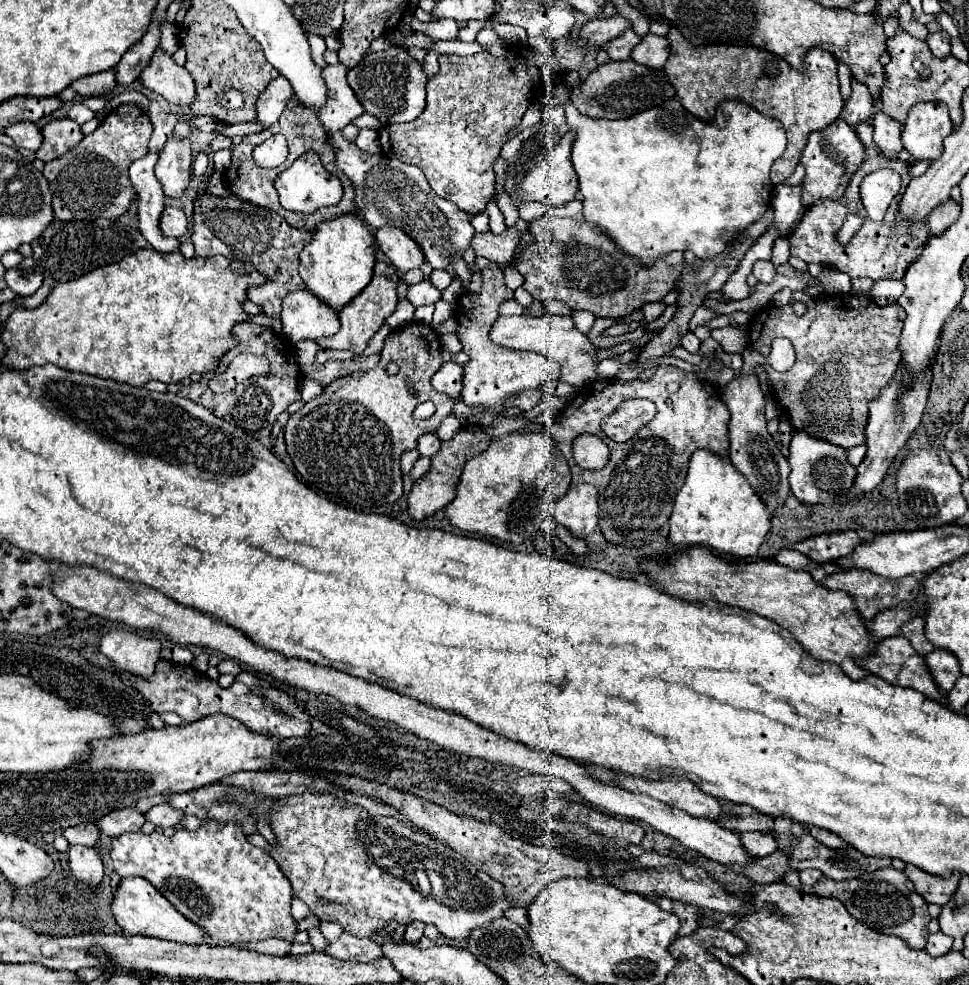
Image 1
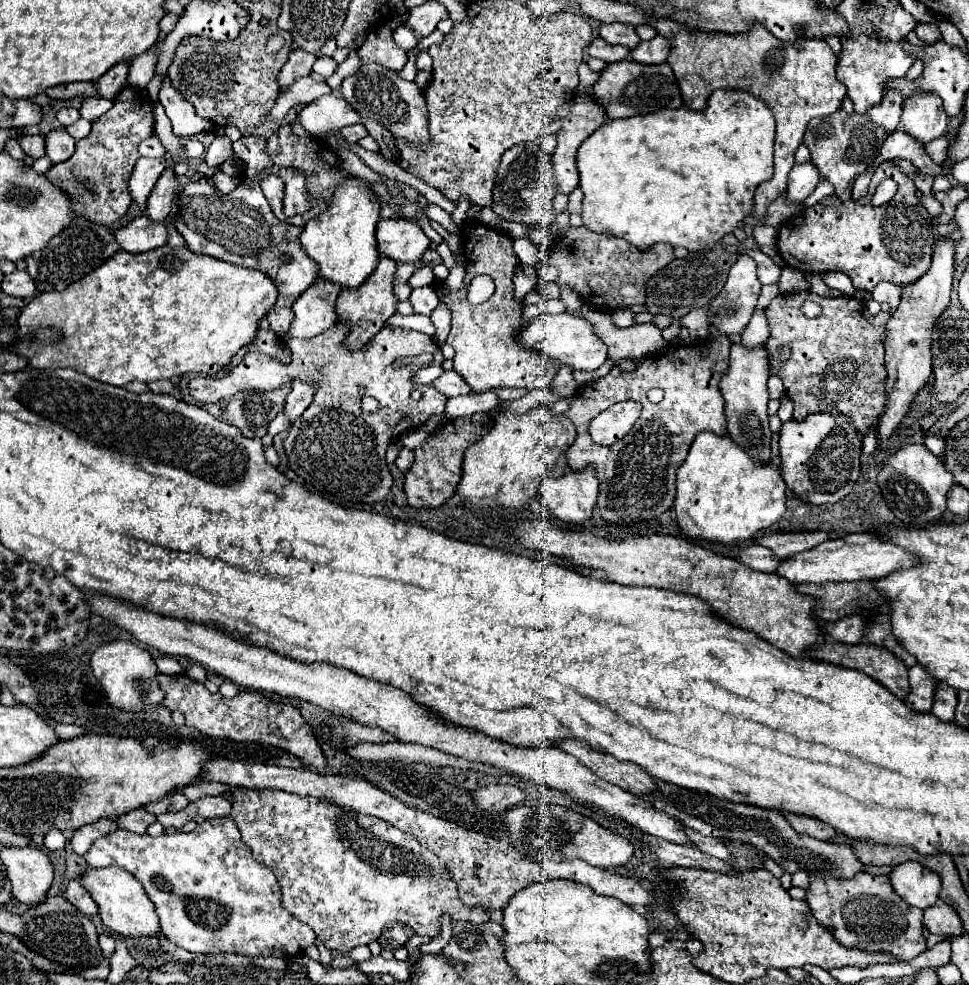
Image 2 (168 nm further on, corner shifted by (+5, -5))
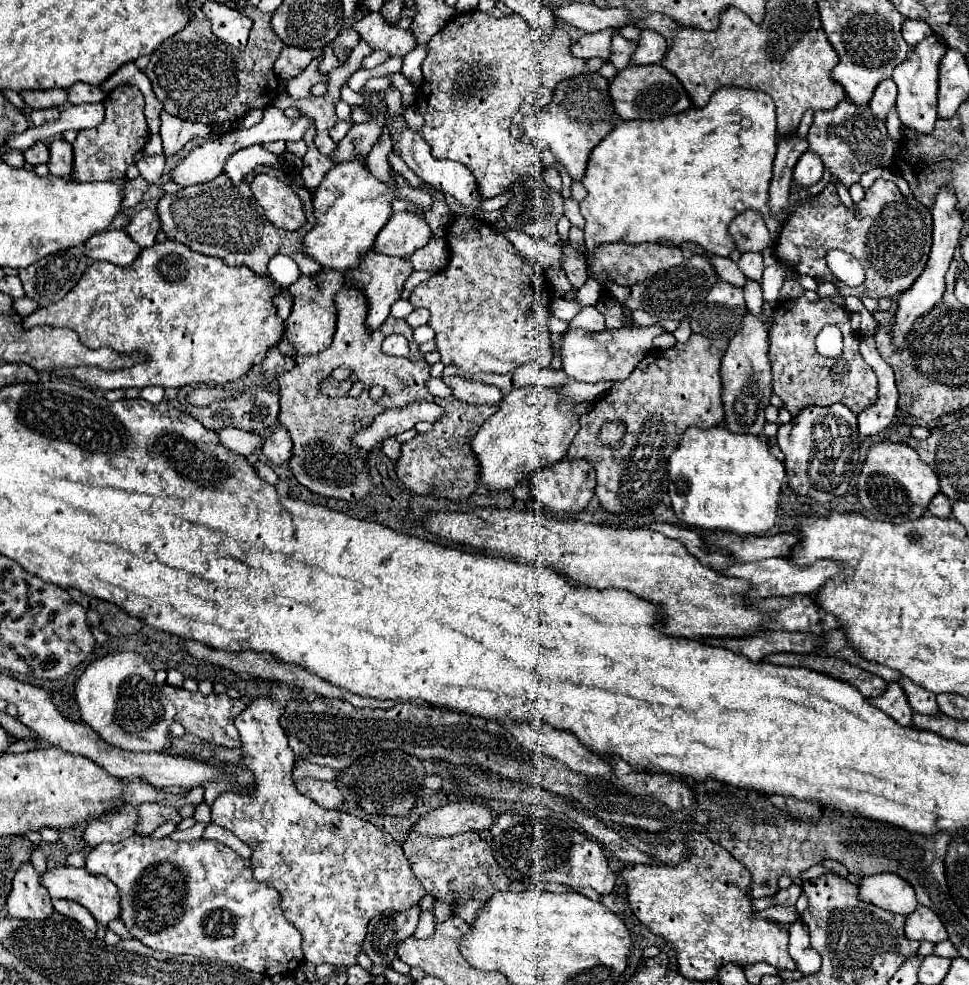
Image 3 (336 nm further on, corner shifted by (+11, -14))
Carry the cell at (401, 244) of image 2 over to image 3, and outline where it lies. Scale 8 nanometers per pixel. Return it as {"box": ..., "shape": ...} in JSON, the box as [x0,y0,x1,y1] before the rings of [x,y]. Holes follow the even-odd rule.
{"box":[373,211,431,257],"shape":[[[413,211],[393,213],[389,223],[381,229],[373,249],[391,257],[411,257],[431,239],[431,229],[423,215]]]}

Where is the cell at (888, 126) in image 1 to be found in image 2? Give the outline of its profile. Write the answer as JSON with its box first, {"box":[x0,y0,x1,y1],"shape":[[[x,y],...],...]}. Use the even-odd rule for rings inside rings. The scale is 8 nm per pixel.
{"box":[869,92,903,134],"shape":[[[887,92],[887,96],[883,96],[881,104],[869,110],[869,116],[877,126],[885,128],[885,132],[891,134],[899,128],[901,106],[903,106],[901,94],[899,92]]]}

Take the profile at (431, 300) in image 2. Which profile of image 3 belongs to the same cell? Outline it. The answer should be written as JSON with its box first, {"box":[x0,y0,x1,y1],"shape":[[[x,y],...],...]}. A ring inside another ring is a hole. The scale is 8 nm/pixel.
{"box":[405,309,429,329],"shape":[[[413,309],[413,311],[405,317],[407,325],[413,327],[413,329],[419,327],[419,325],[425,325],[427,319],[429,319],[429,311],[427,311],[427,309]]]}

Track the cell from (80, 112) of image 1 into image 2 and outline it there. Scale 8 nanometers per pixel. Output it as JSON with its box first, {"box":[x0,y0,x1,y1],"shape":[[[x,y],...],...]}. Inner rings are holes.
{"box":[57,108,79,128],"shape":[[[61,108],[61,110],[57,112],[57,120],[59,120],[65,128],[69,128],[71,124],[75,124],[75,122],[79,120],[79,110],[75,110],[75,108]]]}

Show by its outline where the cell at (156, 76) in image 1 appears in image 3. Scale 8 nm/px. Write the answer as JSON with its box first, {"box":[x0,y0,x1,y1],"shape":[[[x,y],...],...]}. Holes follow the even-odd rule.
{"box":[161,113,211,157],"shape":[[[161,113],[161,139],[163,139],[163,153],[167,157],[175,157],[189,139],[193,137],[207,137],[211,133],[209,125],[201,123],[185,123],[181,119],[173,119],[173,115]]]}

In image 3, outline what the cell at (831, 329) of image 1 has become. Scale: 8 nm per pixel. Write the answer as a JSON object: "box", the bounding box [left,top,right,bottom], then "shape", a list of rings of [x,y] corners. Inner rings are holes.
{"box":[769,297,877,417],"shape":[[[799,297],[799,299],[789,299],[789,301],[781,301],[777,311],[775,311],[775,323],[769,327],[769,359],[771,359],[771,367],[773,367],[773,391],[783,399],[785,409],[795,417],[803,407],[807,405],[825,405],[825,401],[829,403],[845,403],[853,413],[861,413],[867,405],[871,405],[877,399],[877,377],[873,373],[873,369],[865,363],[865,359],[859,355],[859,337],[855,337],[851,333],[851,325],[849,325],[849,317],[845,313],[845,309],[837,303],[833,303],[831,299],[817,299],[817,301],[809,301],[807,297]],[[825,325],[837,325],[843,333],[843,353],[841,357],[835,359],[827,359],[821,357],[815,349],[815,337],[817,333],[825,327]]]}

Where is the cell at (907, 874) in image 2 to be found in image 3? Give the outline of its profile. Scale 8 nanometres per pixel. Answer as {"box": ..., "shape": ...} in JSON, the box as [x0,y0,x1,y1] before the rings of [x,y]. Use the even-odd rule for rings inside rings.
{"box":[859,873,919,915],"shape":[[[889,873],[863,877],[859,883],[859,899],[899,915],[909,915],[919,905],[913,887],[899,875]]]}

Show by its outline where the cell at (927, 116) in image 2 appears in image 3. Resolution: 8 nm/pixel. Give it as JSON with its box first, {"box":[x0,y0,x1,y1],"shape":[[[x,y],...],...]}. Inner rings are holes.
{"box":[893,35,947,133],"shape":[[[931,35],[917,43],[909,57],[895,67],[893,81],[899,87],[897,95],[897,113],[901,117],[901,123],[915,129],[917,133],[933,131],[933,125],[937,121],[937,81],[939,81],[939,63],[945,55],[947,47],[937,39],[937,35]]]}

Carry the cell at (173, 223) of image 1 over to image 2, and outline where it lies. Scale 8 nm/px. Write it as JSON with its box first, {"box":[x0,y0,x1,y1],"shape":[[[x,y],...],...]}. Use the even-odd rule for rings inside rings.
{"box":[115,216,169,252],"shape":[[[139,216],[125,228],[119,228],[115,238],[119,238],[119,246],[127,252],[149,252],[167,244],[169,230],[165,222],[155,222],[149,216]]]}

